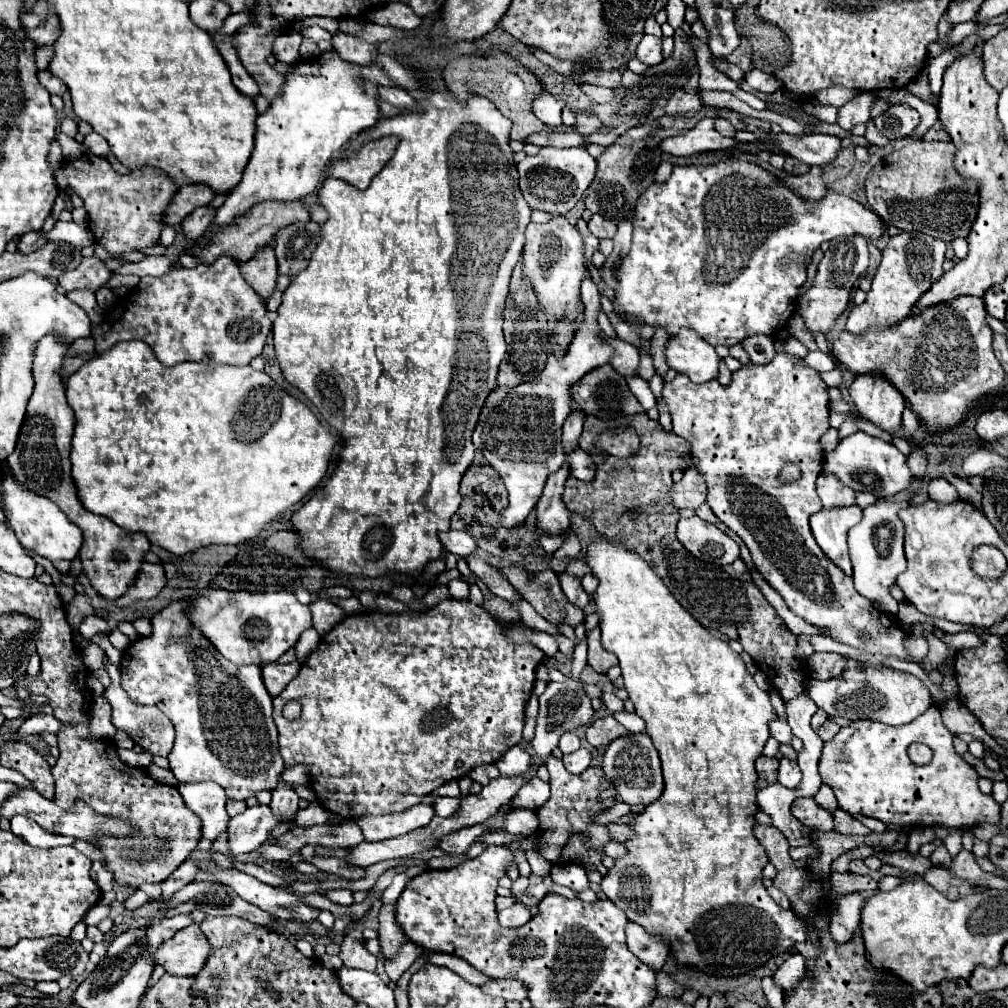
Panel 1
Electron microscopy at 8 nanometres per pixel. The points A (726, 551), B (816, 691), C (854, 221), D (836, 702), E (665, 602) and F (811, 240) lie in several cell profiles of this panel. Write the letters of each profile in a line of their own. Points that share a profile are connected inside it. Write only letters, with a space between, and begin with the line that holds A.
A
B D
C F
E

